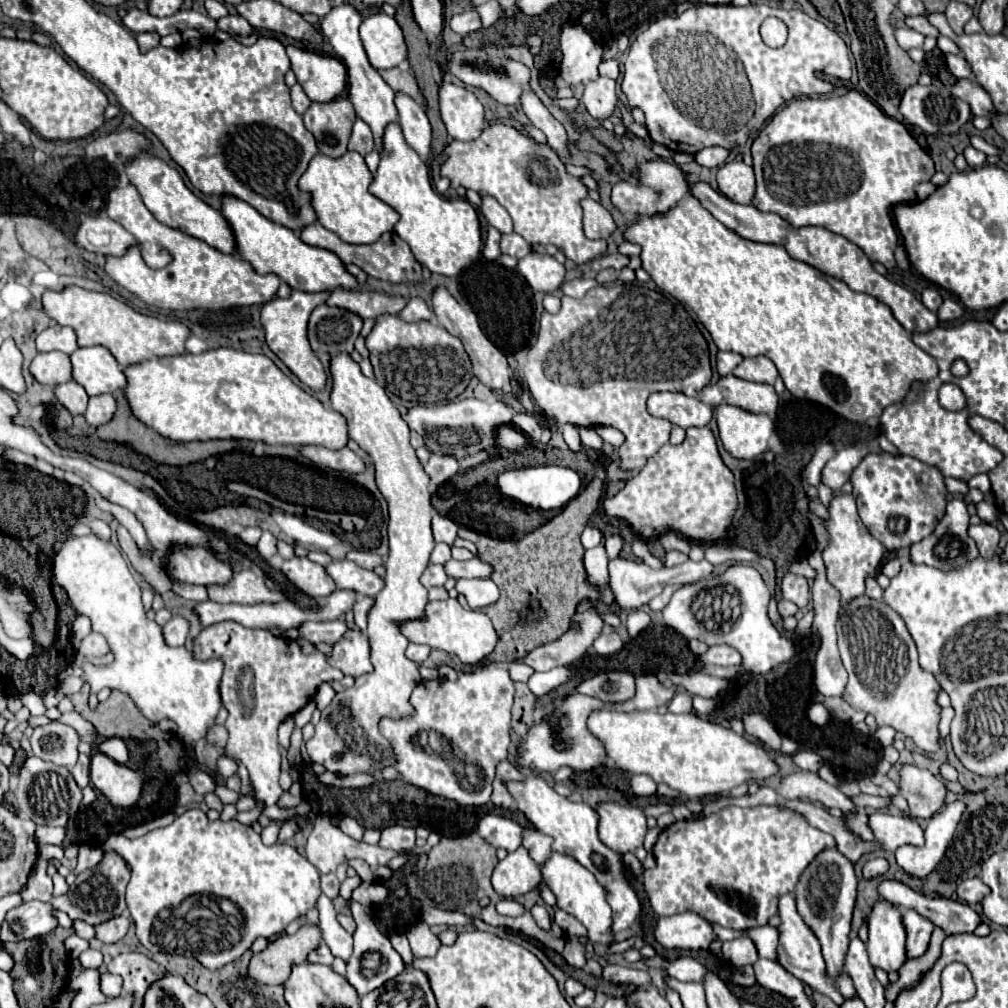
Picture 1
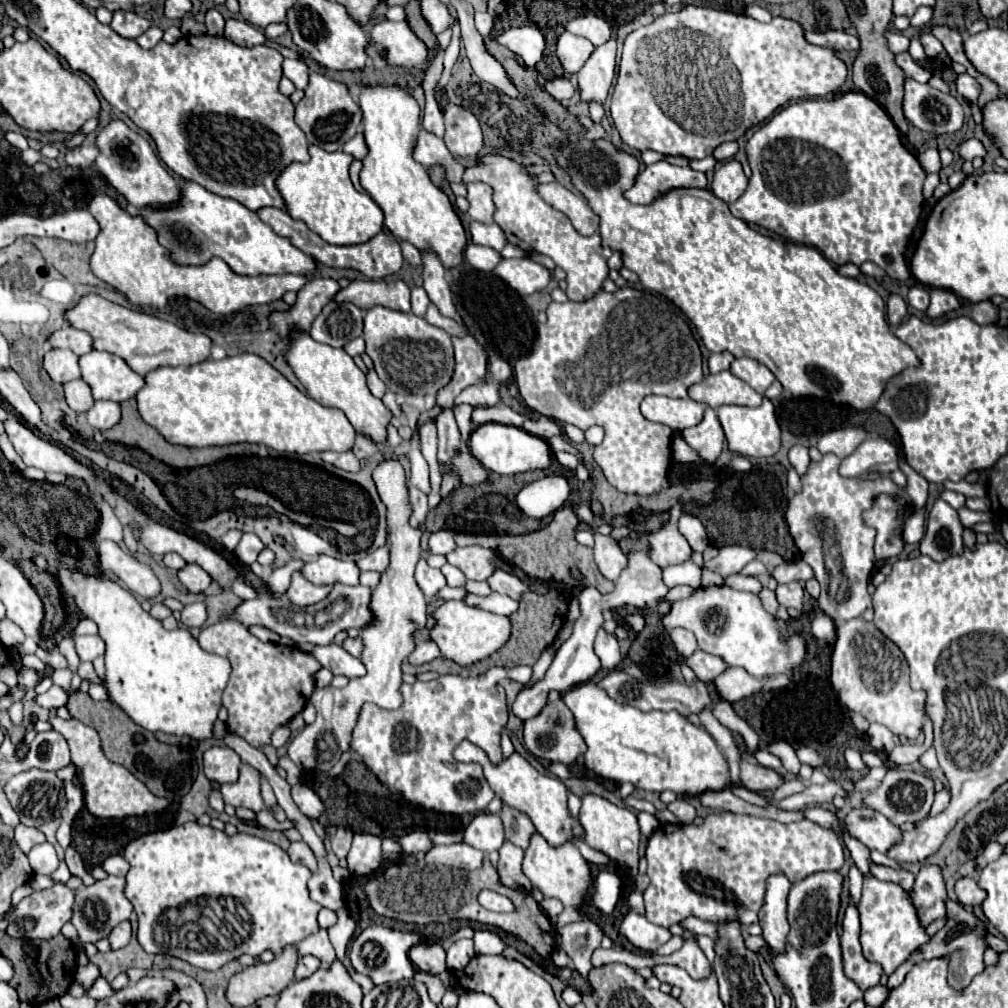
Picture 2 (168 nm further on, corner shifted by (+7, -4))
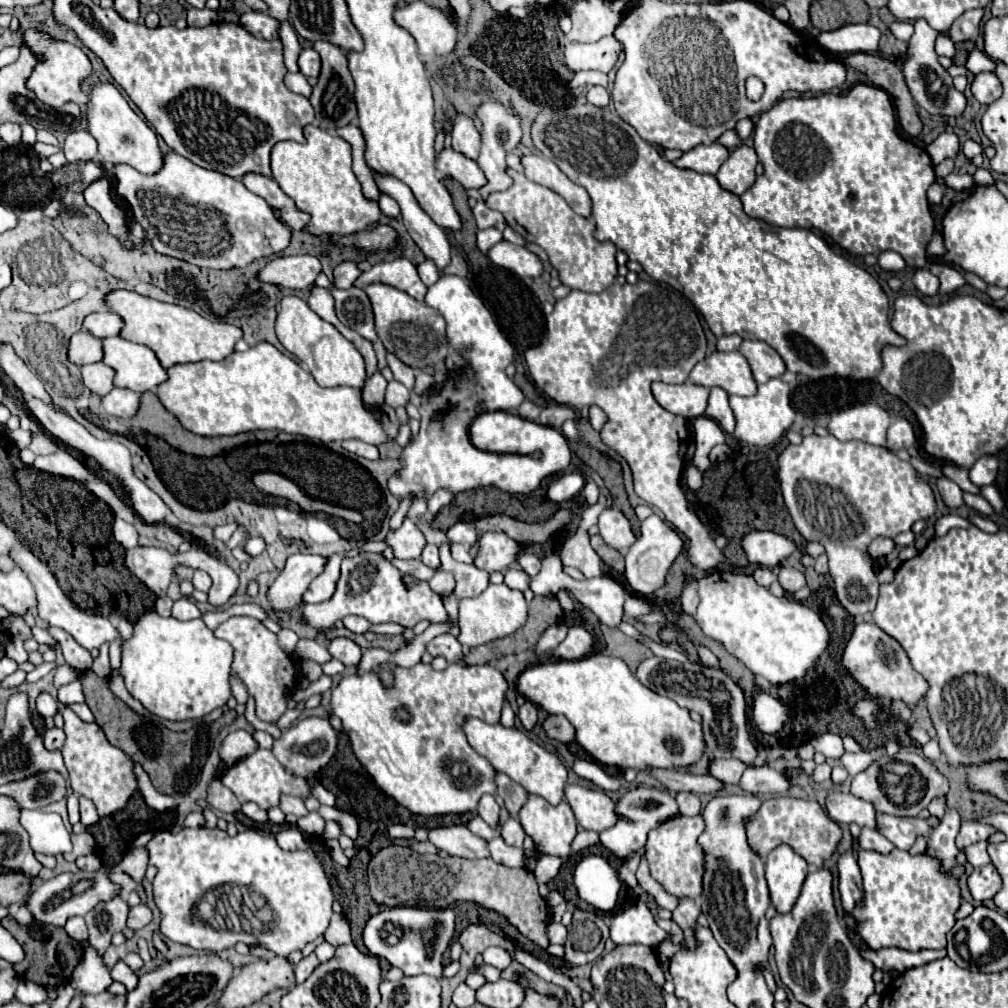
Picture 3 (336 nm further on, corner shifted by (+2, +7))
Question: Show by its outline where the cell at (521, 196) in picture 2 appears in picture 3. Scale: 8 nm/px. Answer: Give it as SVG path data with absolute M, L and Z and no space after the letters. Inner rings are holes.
M507 168L507 174L513 178L513 186L505 192L491 194L485 200L487 206L501 212L507 224L527 242L535 242L545 248L551 264L559 270L561 284L581 292L603 292L611 286L617 278L615 246L595 238L595 224L589 218L575 214L557 192L527 180L523 172Z

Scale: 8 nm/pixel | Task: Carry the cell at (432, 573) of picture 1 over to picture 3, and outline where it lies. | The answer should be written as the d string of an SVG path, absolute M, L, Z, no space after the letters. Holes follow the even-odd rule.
M427 544L423 548L423 554L421 554L421 562L433 570L439 568L439 552L437 552L437 546L435 544Z

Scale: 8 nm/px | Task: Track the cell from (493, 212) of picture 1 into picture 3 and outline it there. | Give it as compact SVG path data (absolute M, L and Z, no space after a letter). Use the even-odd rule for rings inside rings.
M501 102L481 104L481 106L477 108L477 112L479 112L479 118L481 118L481 122L483 122L483 128L481 128L483 146L481 146L481 154L479 154L479 158L477 158L477 164L479 164L479 168L483 170L483 174L485 174L485 178L487 178L487 184L479 188L479 194L481 194L483 200L487 200L487 196L489 196L491 192L507 190L509 184L513 182L513 180L507 176L507 172L505 172L505 168L507 168L507 164L505 164L505 154L507 154L507 152L505 152L505 146L513 146L513 148L515 148L515 146L519 144L521 124L519 124L519 116L517 116L515 112L511 112L511 110L509 110L505 104L501 104Z

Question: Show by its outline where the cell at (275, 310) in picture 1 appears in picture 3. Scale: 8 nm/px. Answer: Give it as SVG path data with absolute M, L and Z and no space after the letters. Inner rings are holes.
M341 262L333 270L333 288L351 288L359 276L359 268L353 262Z

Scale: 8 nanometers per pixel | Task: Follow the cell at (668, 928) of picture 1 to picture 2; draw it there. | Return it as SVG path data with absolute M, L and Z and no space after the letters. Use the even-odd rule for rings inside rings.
M628 913L620 925L620 933L640 951L652 951L664 945L672 935L668 929L650 923L646 917Z

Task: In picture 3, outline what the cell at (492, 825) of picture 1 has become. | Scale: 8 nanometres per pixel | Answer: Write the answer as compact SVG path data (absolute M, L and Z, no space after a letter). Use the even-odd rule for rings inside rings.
M491 794L483 796L481 802L479 802L479 808L477 808L477 814L491 826L491 828L497 828L499 824L499 812L501 812L501 806L495 802L495 798Z

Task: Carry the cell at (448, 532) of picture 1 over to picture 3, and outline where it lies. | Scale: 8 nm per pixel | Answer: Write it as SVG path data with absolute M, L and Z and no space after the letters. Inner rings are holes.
M457 522L455 526L451 526L447 530L447 538L449 538L449 542L461 542L461 544L471 546L477 542L475 526L471 522Z

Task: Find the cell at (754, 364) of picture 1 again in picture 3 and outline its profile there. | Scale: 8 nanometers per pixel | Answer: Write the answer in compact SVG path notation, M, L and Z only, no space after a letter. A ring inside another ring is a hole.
M743 340L739 352L747 358L755 382L757 384L765 384L771 378L777 378L785 372L785 362L781 360L781 356L765 342L757 342L757 340Z

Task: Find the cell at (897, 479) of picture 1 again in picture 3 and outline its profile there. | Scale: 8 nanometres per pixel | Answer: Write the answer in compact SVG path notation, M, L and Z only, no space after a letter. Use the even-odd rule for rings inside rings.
M877 538L877 540L873 540L871 546L869 546L869 554L871 554L873 558L887 556L887 554L891 554L893 550L895 550L893 538Z

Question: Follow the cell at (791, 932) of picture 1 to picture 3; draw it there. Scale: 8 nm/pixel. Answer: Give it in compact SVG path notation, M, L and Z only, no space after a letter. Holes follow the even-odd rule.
M777 846L765 860L765 878L769 886L771 904L779 914L787 914L807 876L807 864L789 846Z

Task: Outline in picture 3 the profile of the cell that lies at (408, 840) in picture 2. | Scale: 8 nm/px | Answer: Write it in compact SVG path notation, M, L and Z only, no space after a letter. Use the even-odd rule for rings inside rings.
M441 826L429 830L429 842L445 850L451 856L461 858L485 858L485 840L471 834L465 826Z

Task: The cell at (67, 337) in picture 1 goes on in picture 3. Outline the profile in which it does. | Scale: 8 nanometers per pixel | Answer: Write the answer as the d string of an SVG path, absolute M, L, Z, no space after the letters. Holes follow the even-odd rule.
M109 310L93 312L83 320L83 330L93 334L95 338L117 336L117 332L121 330L121 318Z

